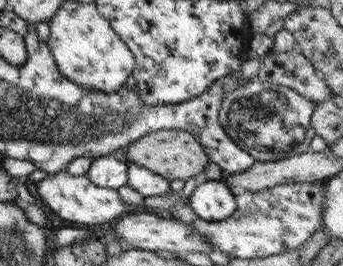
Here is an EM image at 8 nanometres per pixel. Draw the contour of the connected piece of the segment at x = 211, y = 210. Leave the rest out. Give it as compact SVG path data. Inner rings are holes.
M200 179L187 199L193 213L205 221L219 221L235 210L234 192L220 180Z

